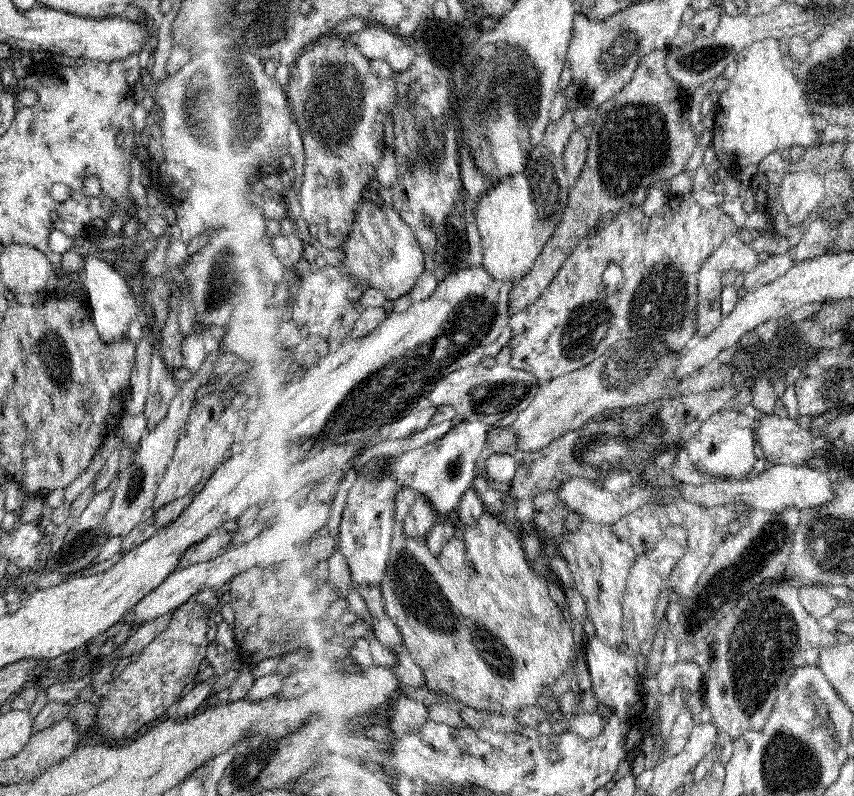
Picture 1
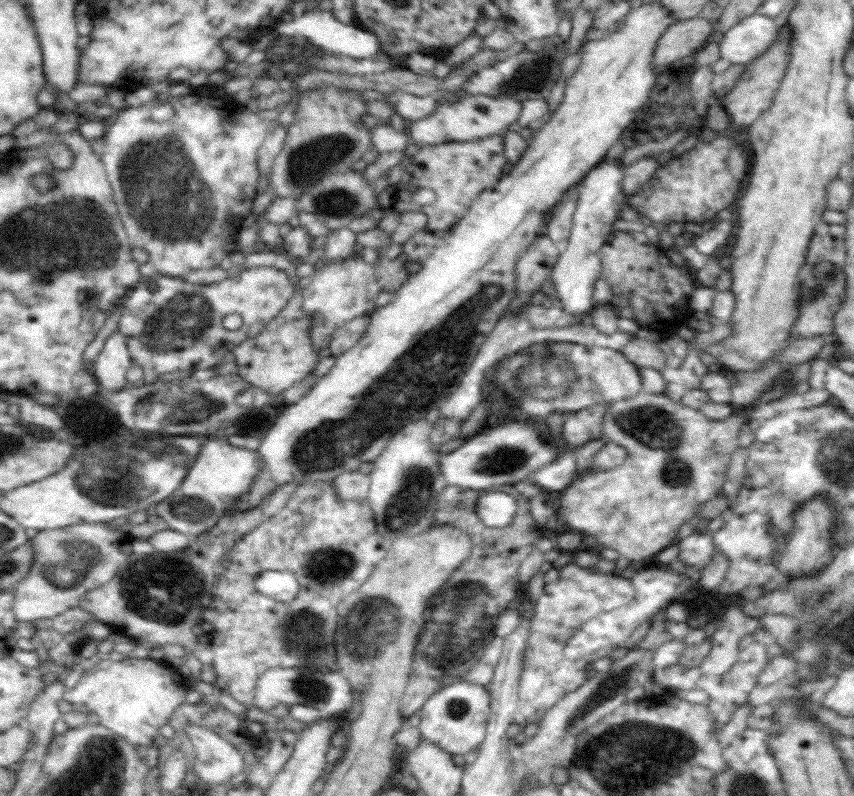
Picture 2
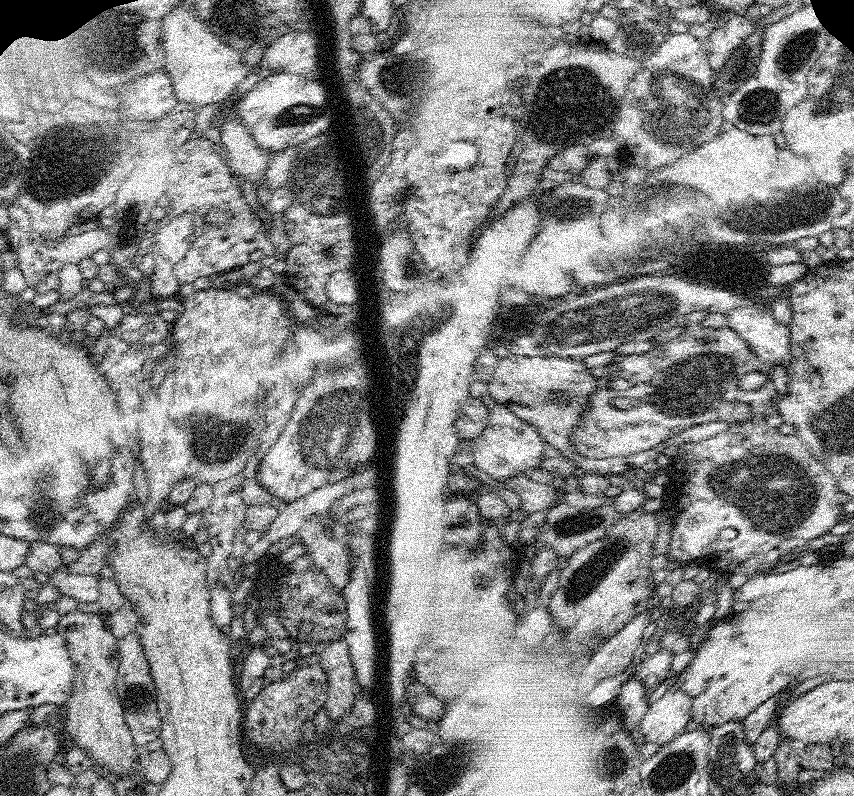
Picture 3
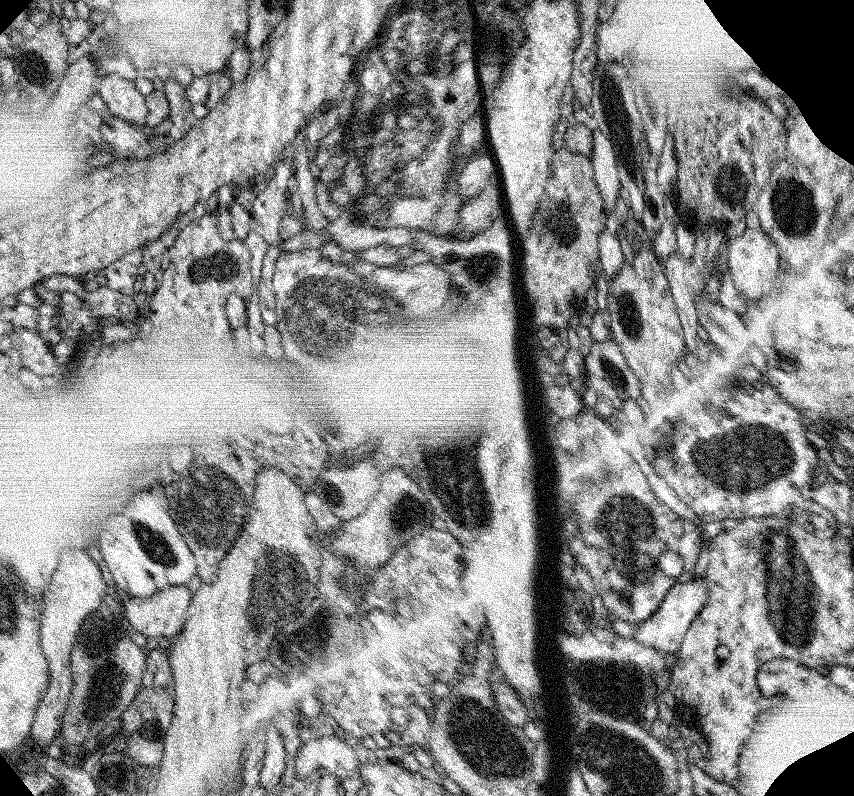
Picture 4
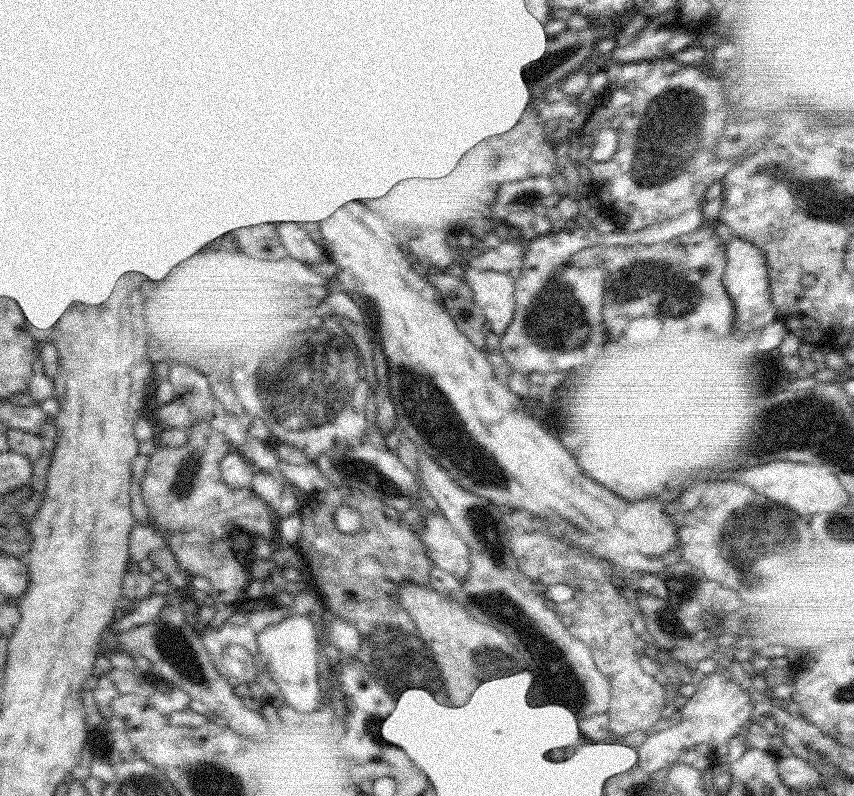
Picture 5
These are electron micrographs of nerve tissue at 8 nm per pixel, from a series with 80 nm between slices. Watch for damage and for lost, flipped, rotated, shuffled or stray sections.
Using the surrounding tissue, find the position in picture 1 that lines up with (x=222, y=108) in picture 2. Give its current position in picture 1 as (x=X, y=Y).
(x=164, y=185)

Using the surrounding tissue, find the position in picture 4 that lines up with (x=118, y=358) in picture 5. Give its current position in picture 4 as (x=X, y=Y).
(x=258, y=139)

